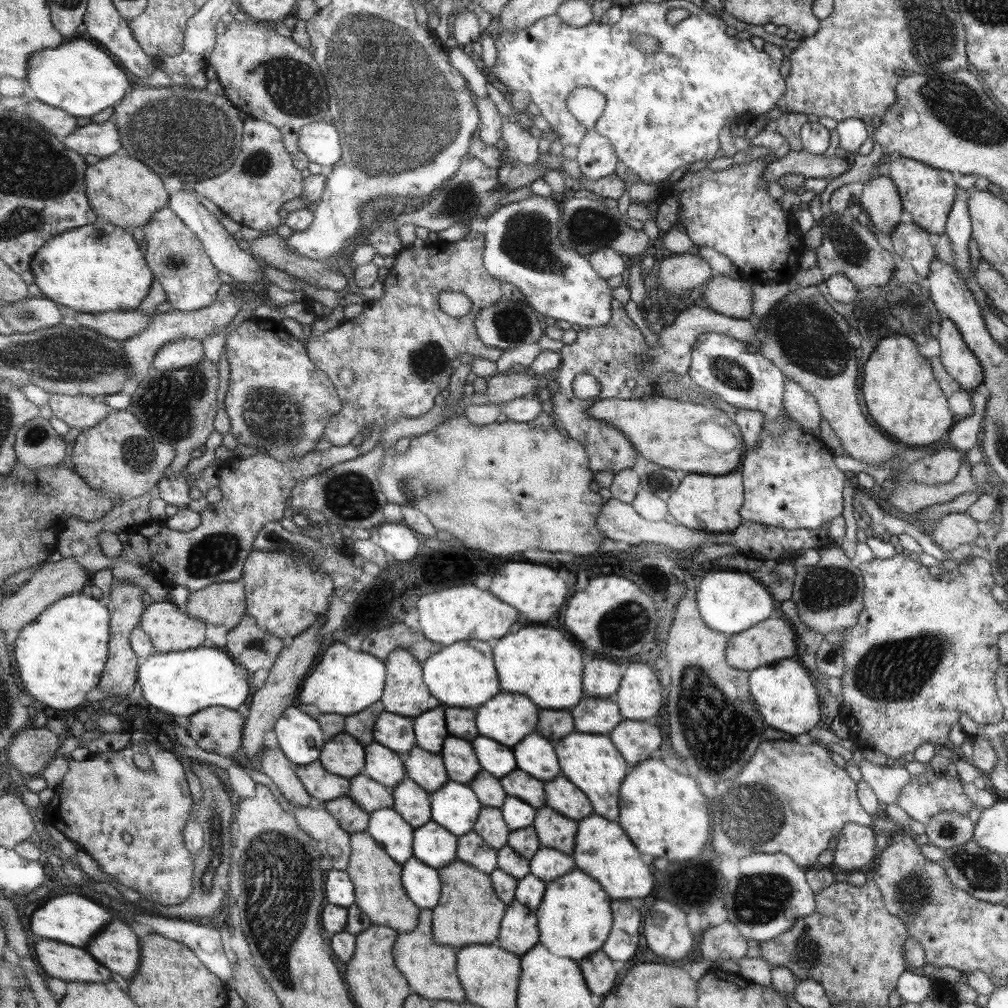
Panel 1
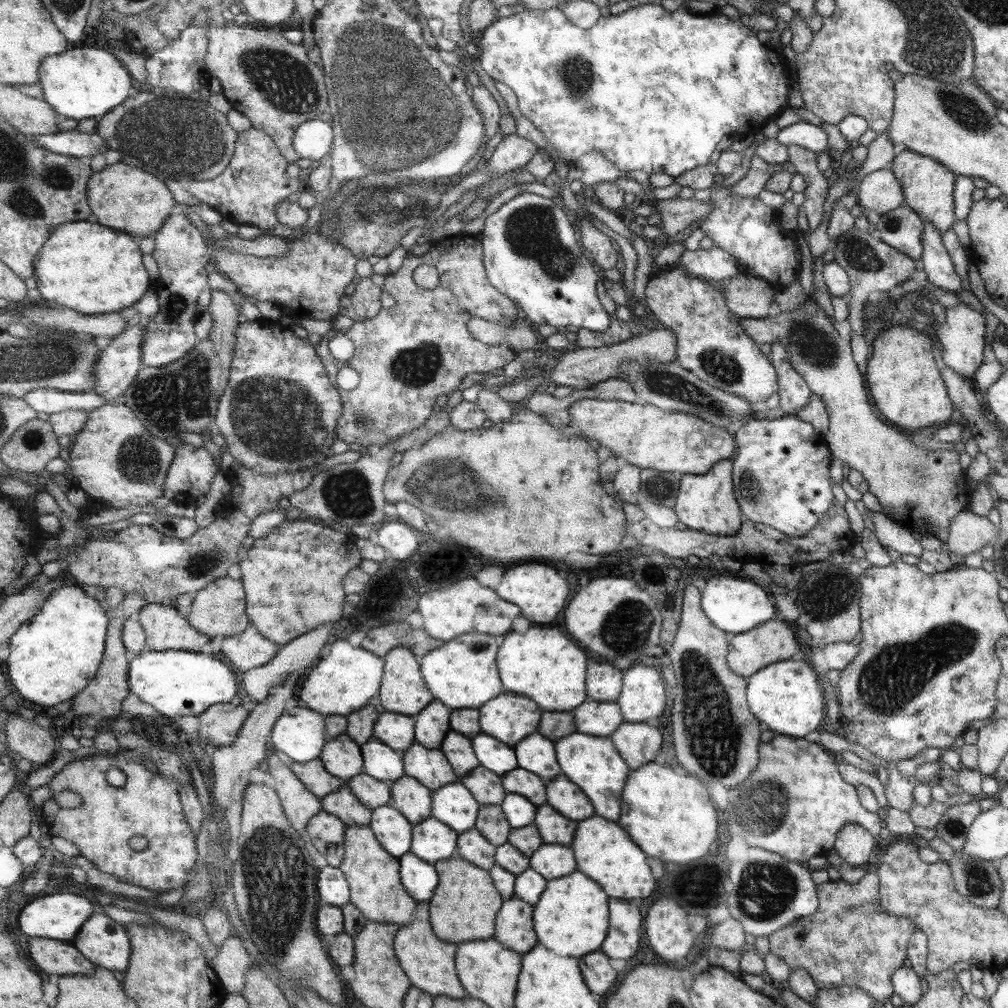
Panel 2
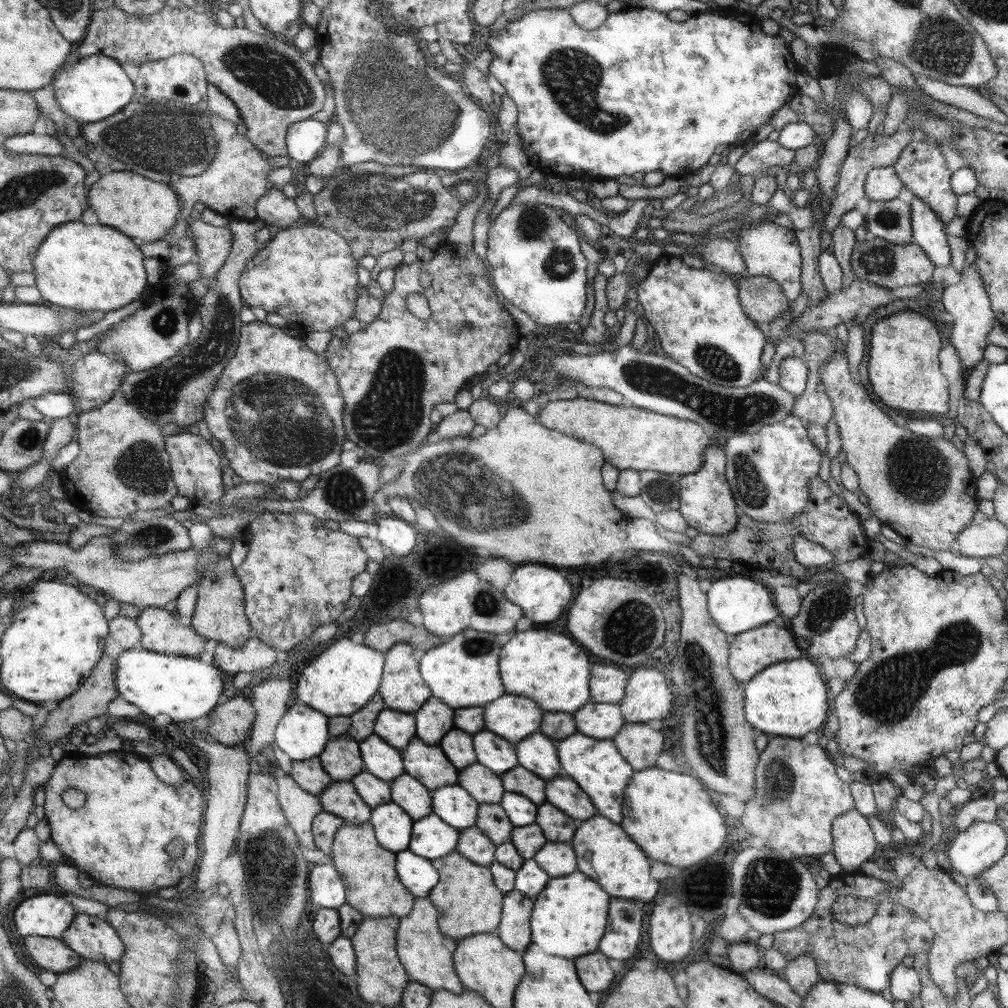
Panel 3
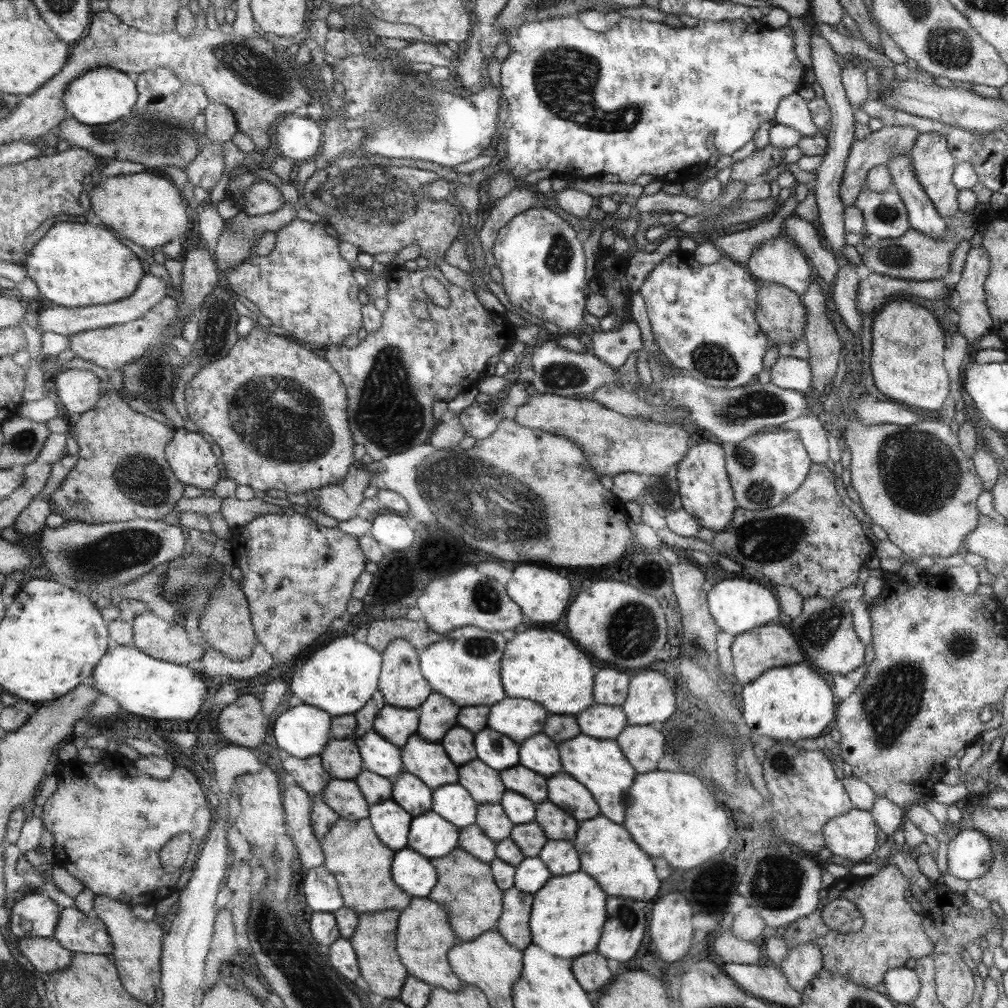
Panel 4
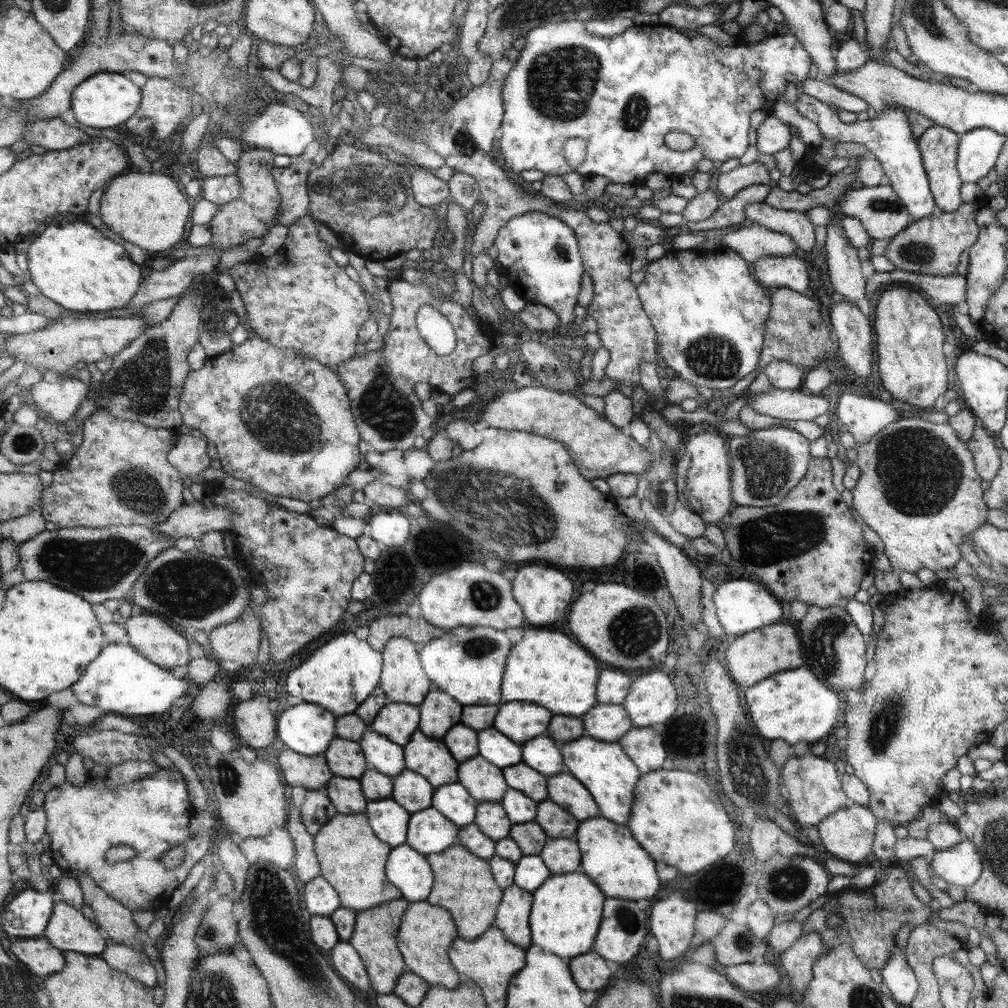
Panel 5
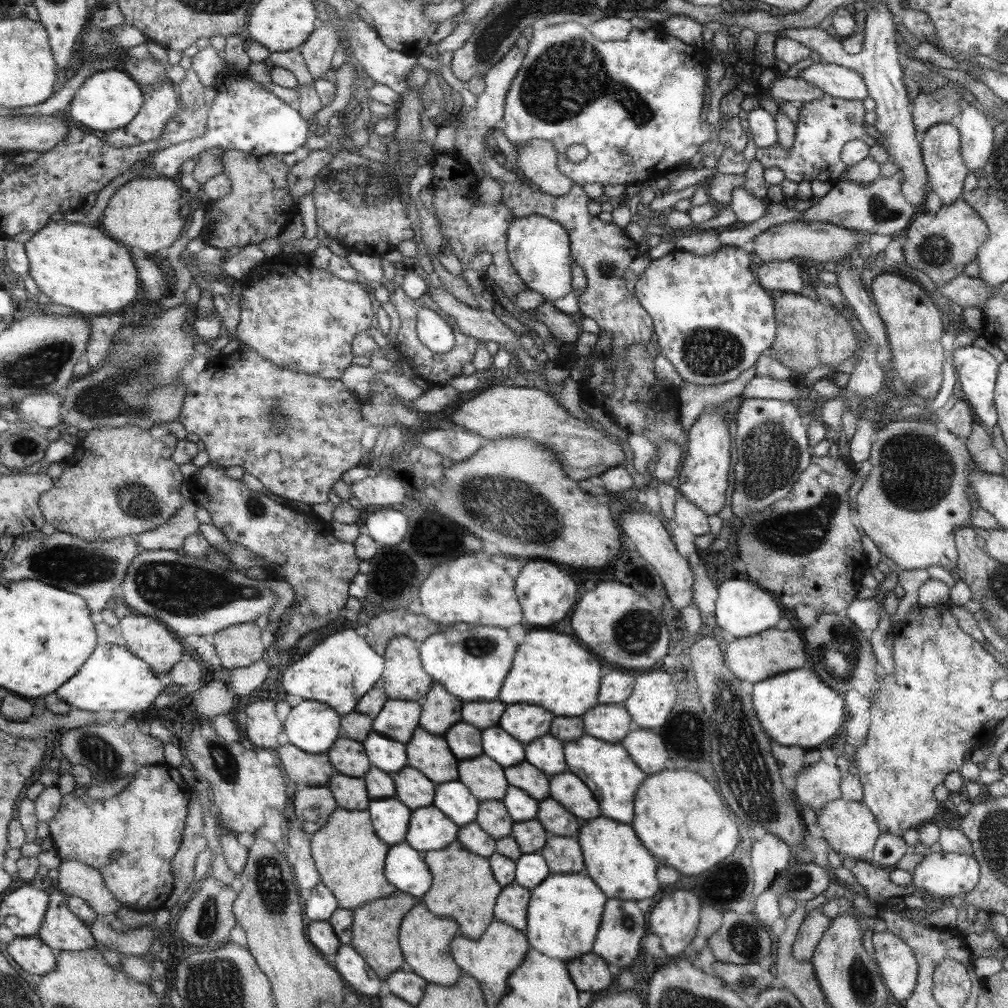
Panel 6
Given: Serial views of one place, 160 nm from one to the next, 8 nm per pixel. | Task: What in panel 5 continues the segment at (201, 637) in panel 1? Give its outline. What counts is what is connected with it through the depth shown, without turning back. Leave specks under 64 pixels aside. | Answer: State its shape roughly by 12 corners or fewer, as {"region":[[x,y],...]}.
{"region":[[135,611],[123,623],[151,662],[187,667],[189,640],[163,617]]}

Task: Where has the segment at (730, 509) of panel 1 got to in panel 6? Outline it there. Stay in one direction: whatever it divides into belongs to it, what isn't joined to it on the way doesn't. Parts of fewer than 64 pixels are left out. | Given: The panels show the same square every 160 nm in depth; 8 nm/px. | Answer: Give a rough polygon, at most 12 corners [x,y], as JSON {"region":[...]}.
{"region":[[717,412],[686,433],[674,485],[706,515],[725,502],[731,442]]}

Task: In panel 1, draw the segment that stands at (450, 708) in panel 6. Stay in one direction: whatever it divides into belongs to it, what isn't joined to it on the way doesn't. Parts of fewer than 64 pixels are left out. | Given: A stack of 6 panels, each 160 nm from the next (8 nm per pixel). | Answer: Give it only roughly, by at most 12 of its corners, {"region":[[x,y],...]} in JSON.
{"region":[[445,707],[414,718],[417,746],[444,750]]}

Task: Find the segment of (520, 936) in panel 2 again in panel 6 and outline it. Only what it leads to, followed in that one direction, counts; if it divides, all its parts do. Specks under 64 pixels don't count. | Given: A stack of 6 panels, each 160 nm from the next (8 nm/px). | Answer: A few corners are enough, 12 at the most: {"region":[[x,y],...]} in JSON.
{"region":[[504,886],[495,902],[495,918],[526,929],[527,887]]}

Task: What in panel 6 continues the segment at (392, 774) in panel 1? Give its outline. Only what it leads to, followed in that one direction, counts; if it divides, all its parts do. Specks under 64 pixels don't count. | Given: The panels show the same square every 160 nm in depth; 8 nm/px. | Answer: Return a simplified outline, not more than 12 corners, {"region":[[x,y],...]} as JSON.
{"region":[[373,732],[364,746],[381,770],[409,764],[406,744]]}

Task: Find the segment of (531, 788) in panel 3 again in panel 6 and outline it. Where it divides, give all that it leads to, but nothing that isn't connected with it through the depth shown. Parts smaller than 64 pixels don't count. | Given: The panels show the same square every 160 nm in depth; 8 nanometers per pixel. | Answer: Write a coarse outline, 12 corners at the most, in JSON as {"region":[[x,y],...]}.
{"region":[[529,762],[508,766],[511,786],[527,790],[531,798],[549,796],[545,774]]}

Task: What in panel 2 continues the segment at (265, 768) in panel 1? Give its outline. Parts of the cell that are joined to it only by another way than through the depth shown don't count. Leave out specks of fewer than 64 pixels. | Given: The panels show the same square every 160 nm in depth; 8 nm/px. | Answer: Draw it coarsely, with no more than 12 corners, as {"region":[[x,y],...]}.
{"region":[[279,756],[269,773],[291,825],[306,836],[323,812],[313,794]]}

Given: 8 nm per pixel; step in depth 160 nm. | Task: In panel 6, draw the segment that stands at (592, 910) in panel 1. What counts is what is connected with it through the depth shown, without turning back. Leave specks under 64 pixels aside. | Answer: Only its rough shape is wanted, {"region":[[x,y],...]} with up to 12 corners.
{"region":[[583,874],[531,890],[527,938],[547,958],[591,952],[605,896]]}

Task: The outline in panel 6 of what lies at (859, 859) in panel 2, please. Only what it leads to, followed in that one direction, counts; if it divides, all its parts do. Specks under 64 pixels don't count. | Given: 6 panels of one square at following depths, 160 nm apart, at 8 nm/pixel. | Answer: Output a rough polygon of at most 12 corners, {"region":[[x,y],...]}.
{"region":[[826,802],[816,813],[828,846],[861,859],[881,828],[865,804]]}

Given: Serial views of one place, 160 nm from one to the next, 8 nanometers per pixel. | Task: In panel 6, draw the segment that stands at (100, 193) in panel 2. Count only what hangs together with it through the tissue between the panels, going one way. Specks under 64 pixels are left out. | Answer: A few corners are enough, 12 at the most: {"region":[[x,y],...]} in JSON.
{"region":[[135,178],[102,224],[154,255],[183,239],[195,198],[177,180]]}

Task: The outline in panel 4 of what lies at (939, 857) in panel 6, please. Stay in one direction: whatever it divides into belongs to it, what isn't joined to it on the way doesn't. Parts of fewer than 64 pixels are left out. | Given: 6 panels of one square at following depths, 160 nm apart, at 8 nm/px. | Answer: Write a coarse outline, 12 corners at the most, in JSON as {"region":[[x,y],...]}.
{"region":[[962,830],[947,842],[948,873],[974,881],[990,868],[985,834]]}

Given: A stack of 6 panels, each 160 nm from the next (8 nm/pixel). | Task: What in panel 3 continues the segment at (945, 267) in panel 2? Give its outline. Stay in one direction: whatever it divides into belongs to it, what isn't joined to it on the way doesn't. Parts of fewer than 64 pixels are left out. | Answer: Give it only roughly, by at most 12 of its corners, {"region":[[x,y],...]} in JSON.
{"region":[[911,198],[911,231],[935,268],[950,264],[945,224]]}

